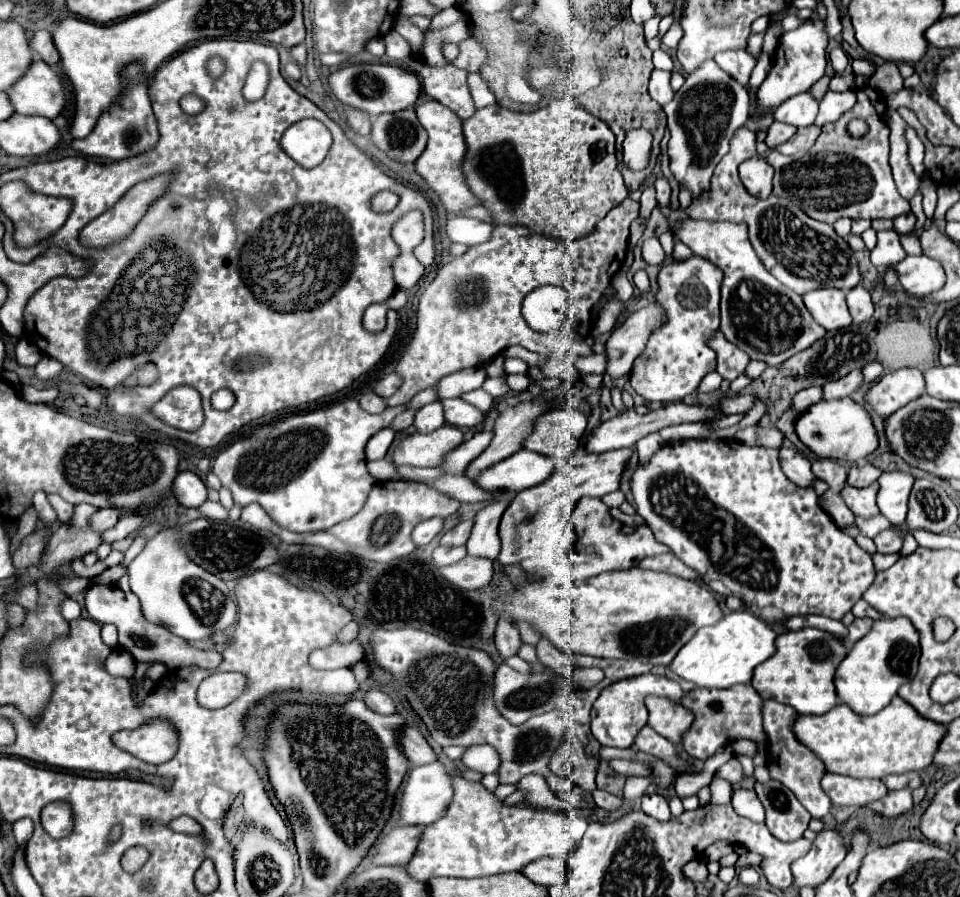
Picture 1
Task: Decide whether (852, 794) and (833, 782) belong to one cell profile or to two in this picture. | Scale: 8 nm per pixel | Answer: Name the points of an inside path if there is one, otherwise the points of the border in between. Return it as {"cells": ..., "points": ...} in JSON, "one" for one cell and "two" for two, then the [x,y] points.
{"cells":"one","points":[[847,781]]}

